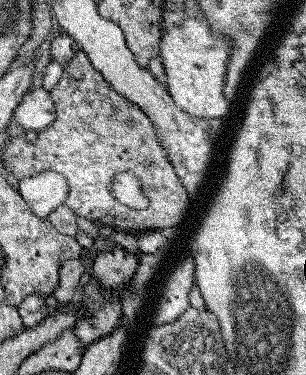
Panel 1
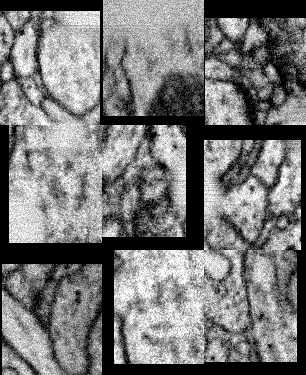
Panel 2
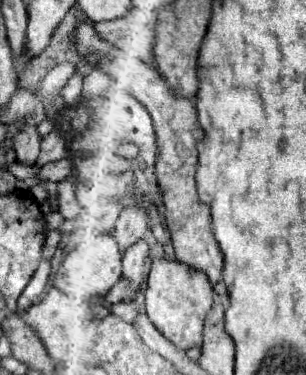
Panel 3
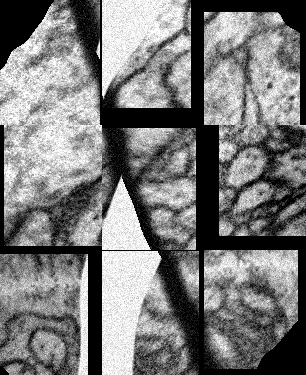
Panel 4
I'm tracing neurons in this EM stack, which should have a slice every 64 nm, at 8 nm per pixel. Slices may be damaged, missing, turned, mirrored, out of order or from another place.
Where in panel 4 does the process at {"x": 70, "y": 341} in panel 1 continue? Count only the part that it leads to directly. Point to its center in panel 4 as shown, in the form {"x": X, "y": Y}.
{"x": 303, "y": 164}

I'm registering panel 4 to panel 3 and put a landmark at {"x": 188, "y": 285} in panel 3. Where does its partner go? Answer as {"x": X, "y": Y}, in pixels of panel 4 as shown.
{"x": 182, "y": 84}

